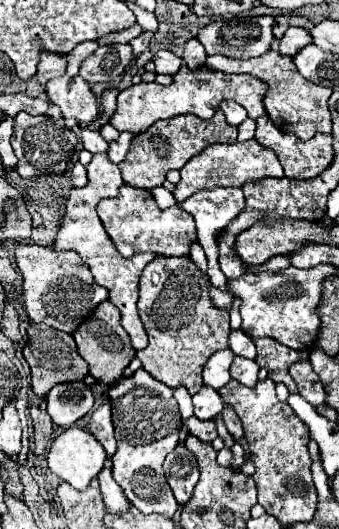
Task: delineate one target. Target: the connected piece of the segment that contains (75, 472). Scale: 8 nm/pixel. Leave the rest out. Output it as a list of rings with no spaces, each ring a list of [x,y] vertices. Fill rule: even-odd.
[[[71,426],[59,434],[47,454],[47,466],[61,480],[77,490],[85,490],[103,470],[107,452],[91,432]]]

